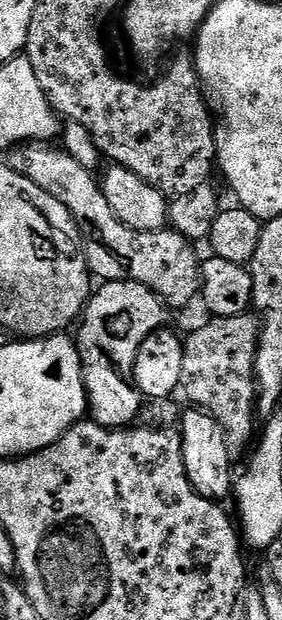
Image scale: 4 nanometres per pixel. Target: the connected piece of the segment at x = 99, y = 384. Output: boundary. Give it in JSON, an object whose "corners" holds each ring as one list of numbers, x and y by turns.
{"corners":[[108,281,95,292,79,320,80,364,84,367,84,389,88,393,90,415,104,427,126,427,130,419,124,411,116,411,116,371,131,376,138,349,146,337,165,326,166,304,154,292,137,283]]}

